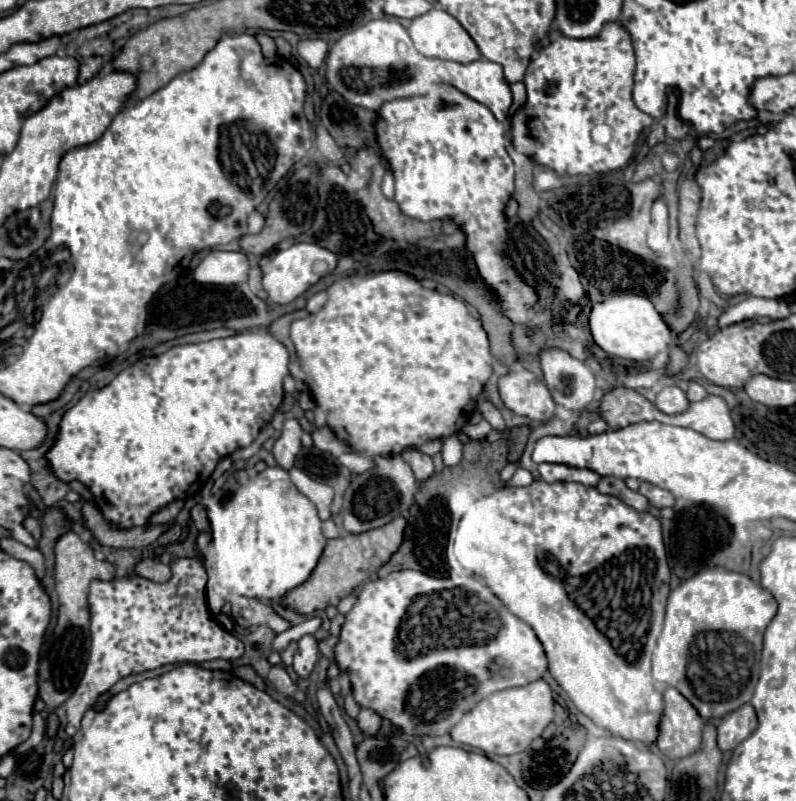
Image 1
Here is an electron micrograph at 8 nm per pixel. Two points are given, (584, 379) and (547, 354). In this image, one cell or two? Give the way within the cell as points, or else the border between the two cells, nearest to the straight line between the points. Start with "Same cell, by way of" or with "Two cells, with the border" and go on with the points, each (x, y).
Same cell, by way of (584, 377)

